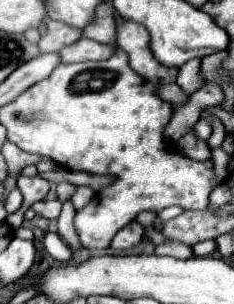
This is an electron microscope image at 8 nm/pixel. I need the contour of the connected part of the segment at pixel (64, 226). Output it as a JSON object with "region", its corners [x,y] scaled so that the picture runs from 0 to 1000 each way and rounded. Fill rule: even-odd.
{"region":[[[299,661],[274,668],[265,701],[248,714],[248,773],[291,799],[291,813],[308,826],[350,826],[350,806],[342,806],[333,773],[316,760],[316,681]]]}

